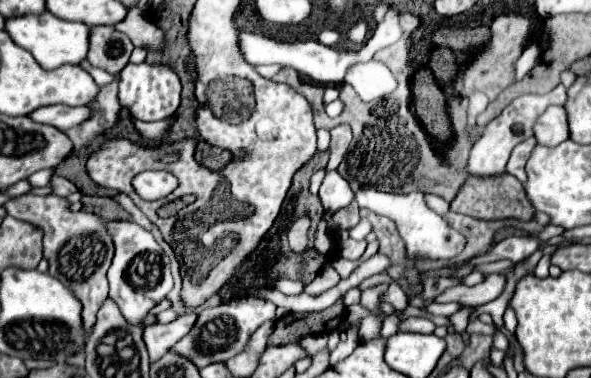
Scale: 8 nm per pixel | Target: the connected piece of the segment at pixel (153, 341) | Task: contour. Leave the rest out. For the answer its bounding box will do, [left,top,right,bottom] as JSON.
[144,314,196,360]

